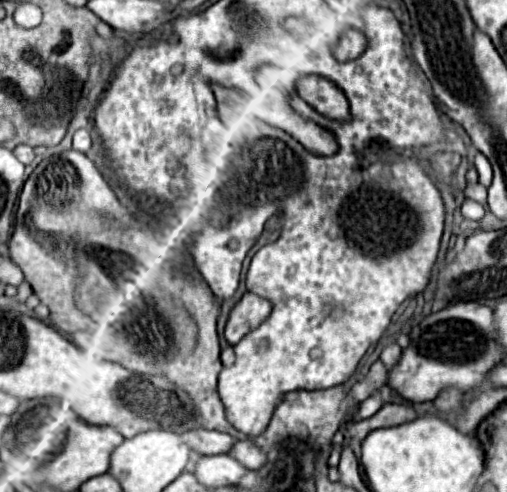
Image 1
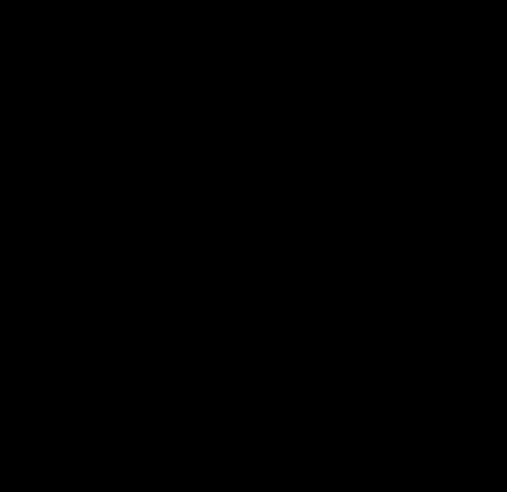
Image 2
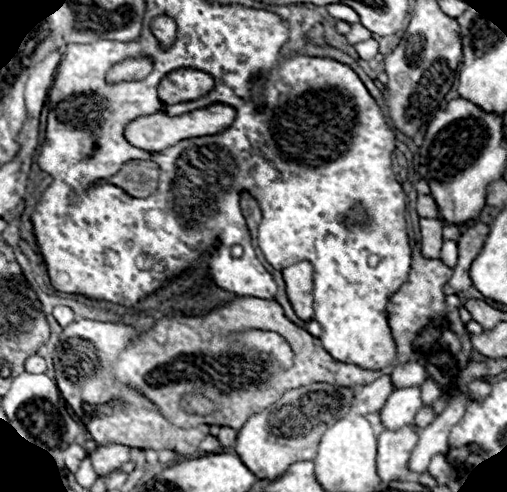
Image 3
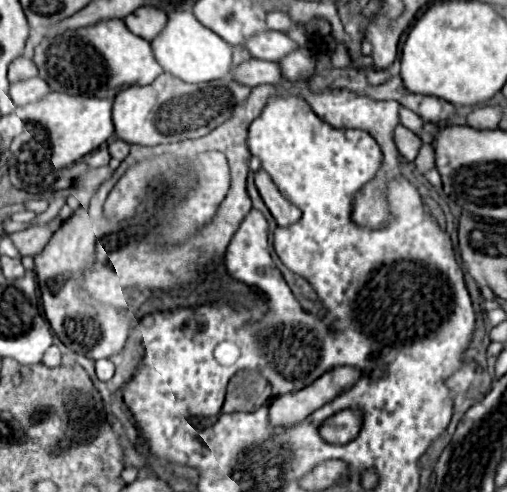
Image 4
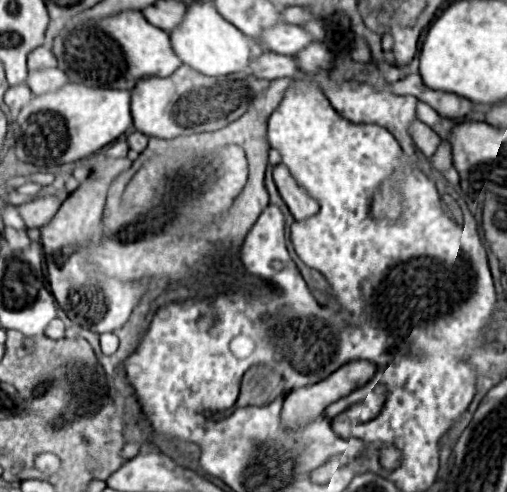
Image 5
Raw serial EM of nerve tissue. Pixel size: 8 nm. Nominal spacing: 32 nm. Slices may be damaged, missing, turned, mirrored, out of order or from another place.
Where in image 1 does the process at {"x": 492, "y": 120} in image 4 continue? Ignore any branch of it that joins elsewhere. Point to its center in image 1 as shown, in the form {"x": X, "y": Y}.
{"x": 450, "y": 398}

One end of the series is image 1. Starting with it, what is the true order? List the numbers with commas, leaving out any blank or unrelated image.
1, 3, 5, 4

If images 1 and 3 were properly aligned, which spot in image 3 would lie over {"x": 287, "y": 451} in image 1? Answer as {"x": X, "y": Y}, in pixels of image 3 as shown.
{"x": 428, "y": 346}

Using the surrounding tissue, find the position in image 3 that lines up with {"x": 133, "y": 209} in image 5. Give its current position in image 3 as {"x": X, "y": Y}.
{"x": 176, "y": 392}

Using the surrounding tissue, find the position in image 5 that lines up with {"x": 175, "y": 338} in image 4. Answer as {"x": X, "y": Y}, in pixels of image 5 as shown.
{"x": 191, "y": 330}

